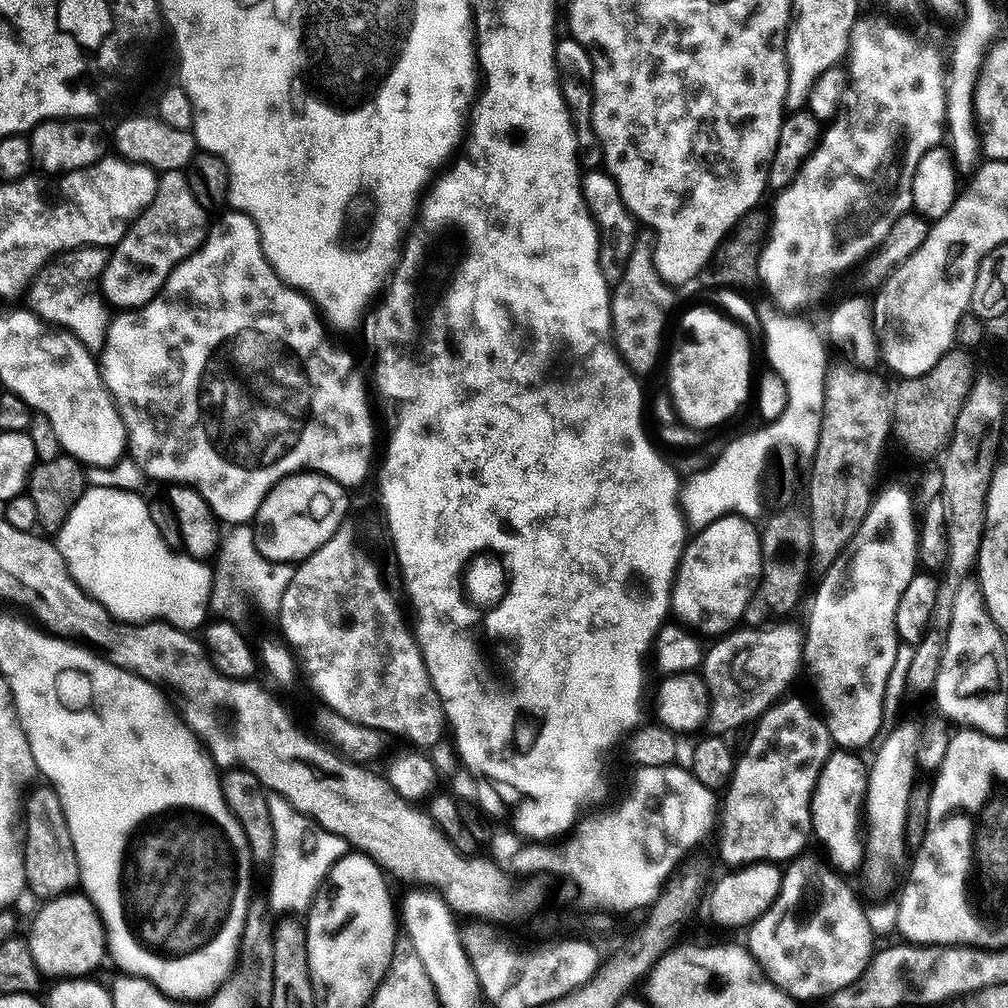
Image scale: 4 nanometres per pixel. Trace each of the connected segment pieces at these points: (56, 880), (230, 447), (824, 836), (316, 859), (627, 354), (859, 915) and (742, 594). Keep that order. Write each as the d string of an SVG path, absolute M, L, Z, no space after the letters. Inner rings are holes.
M48 790L43 796L40 792L34 792L27 797L26 815L22 820L24 883L29 893L32 891L36 896L44 896L40 898L67 896L80 883L80 867L74 854L74 842L70 838L70 830L66 826L64 811L56 793Z
M228 210L228 213L221 218L220 221L211 225L207 238L204 239L204 244L194 254L190 254L177 268L170 274L170 278L165 282L158 295L151 302L144 305L142 308L134 308L131 310L120 310L115 313L108 321L108 333L106 334L106 342L104 343L104 351L99 353L98 363L102 369L104 377L104 385L108 387L108 392L112 396L112 400L116 404L116 413L122 418L124 429L128 431L128 447L130 458L139 468L144 471L145 477L156 480L169 480L167 483L172 486L187 486L196 489L197 492L204 494L204 500L210 506L217 520L228 526L237 524L248 524L255 517L256 512L260 509L260 503L266 498L266 494L272 489L272 472L276 472L276 468L268 468L268 476L260 476L260 472L264 472L264 468L260 465L265 465L264 460L260 460L260 464L256 464L256 452L260 452L260 444L268 444L268 436L284 436L284 440L288 440L287 445L292 444L292 440L297 440L296 429L302 430L302 417L309 416L312 409L316 407L318 402L317 396L312 396L312 392L316 392L316 380L304 380L304 356L308 356L308 364L312 364L312 352L316 352L316 360L320 360L320 364L324 364L324 352L332 353L332 350L337 345L331 339L328 339L326 333L325 321L322 319L317 307L308 299L304 293L299 292L296 288L289 288L281 280L280 275L272 269L270 262L266 258L266 254L262 250L262 242L258 230L254 226L254 222L246 214L235 210ZM248 448L252 448L252 468L244 468L244 464L248 464L248 460L244 460L244 456L248 456Z
M852 750L832 751L826 758L826 766L822 766L822 774L818 774L812 795L812 831L815 839L824 843L829 856L827 859L844 874L849 874L855 867L857 869L862 862L860 835L864 795L868 793L868 768L865 761L863 764L856 756L859 755Z
M268 792L267 800L270 822L273 823L273 852L270 859L272 877L268 880L268 904L274 911L280 912L276 914L307 913L316 899L316 893L323 888L328 872L343 856L348 855L350 846L338 834L326 830L321 824L311 820L294 806L290 806L290 802L286 802L286 798L282 798L277 792Z
M633 243L632 252L628 255L628 261L624 264L624 270L620 277L620 283L611 289L612 297L612 339L616 345L617 352L624 359L624 365L637 377L644 378L644 375L655 366L661 363L660 347L664 344L664 327L668 324L668 315L672 312L673 289L665 280L660 279L658 270L652 261L651 247L646 243Z
M801 854L787 861L780 877L778 898L774 898L772 905L746 932L746 947L759 962L760 969L774 986L797 1002L816 1000L819 996L827 998L842 990L842 986L850 986L866 970L874 955L872 924L855 894L844 885L845 877L833 871L823 859L820 861L818 857L808 855Z
M730 515L715 520L710 526L699 529L696 536L684 545L684 553L680 556L680 565L676 568L676 576L672 580L672 597L670 612L684 628L699 634L701 637L719 638L731 632L743 621L744 611L750 598L756 593L760 584L760 576L764 573L764 555L760 549L762 539L751 519Z

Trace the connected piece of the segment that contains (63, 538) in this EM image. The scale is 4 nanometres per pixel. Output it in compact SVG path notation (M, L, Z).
M85 487L78 511L55 533L55 546L66 562L72 581L117 620L127 620L129 624L163 622L185 630L199 629L205 623L204 615L210 612L209 565L183 550L176 553L171 548L173 545L150 518L149 501L142 497L140 492Z

